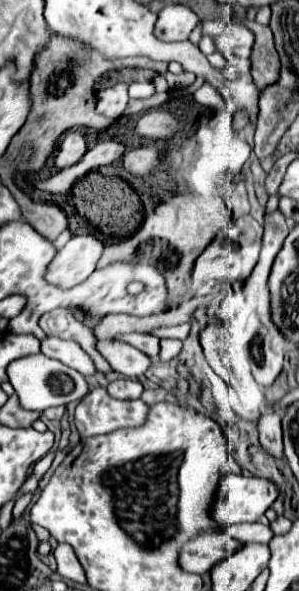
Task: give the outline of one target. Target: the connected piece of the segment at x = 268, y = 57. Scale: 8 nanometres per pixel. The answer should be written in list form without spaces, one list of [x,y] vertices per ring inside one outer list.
[[[241,20],[245,26],[249,26],[253,30],[253,34],[257,36],[257,42],[253,46],[253,66],[251,66],[251,76],[255,86],[259,88],[259,92],[263,92],[267,86],[273,86],[279,80],[279,72],[281,72],[281,60],[279,54],[275,50],[275,42],[273,42],[273,32],[269,26],[261,26],[257,22],[249,22],[249,20]]]

